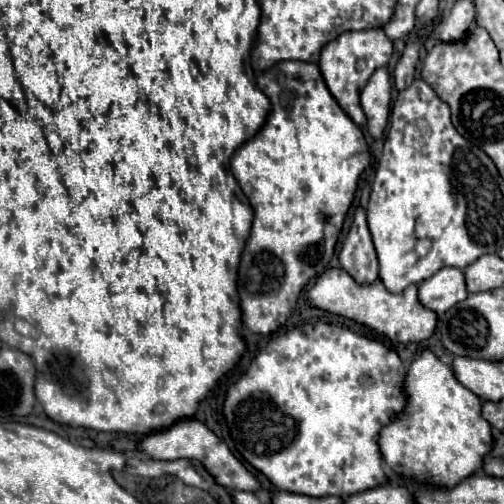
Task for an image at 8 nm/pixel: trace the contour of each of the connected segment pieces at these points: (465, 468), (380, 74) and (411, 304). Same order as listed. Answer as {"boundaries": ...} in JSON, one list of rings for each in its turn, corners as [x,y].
{"boundaries":[[[[425,350],[409,366],[403,380],[403,394],[405,408],[397,414],[397,420],[381,428],[377,440],[379,452],[393,472],[411,474],[415,482],[419,482],[419,478],[439,478],[443,486],[455,486],[455,482],[461,482],[463,478],[467,478],[467,474],[481,470],[483,456],[491,450],[491,426],[489,422],[483,422],[483,416],[479,414],[479,398],[475,398],[471,390],[455,380],[451,366],[443,364],[433,352]]],[[[387,66],[377,68],[361,90],[361,108],[367,116],[367,130],[373,138],[381,138],[391,104],[391,74]]],[[[329,268],[315,280],[315,286],[311,286],[307,292],[307,306],[337,316],[345,316],[349,320],[369,326],[379,334],[385,334],[393,342],[403,342],[403,344],[427,340],[437,324],[437,314],[431,314],[431,310],[423,310],[423,306],[419,306],[417,286],[405,288],[403,294],[391,294],[387,292],[381,280],[375,282],[375,286],[359,286],[341,268]]]]}

